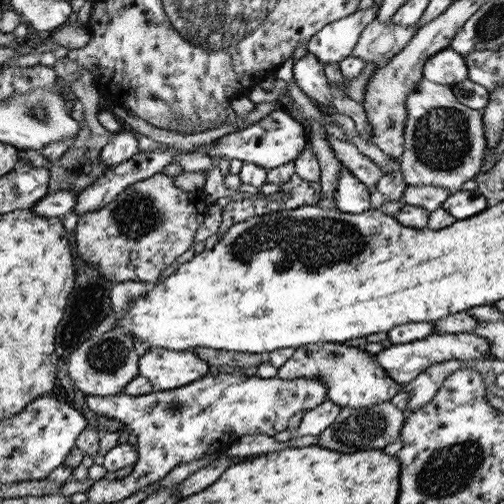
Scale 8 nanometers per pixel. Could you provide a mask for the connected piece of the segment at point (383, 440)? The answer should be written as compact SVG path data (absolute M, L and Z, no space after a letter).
M390 401L368 408L341 407L336 420L319 434L320 438L316 445L344 454L360 450L384 449L399 437L405 418L404 412Z

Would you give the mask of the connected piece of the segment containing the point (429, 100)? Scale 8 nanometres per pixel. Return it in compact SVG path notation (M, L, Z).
M422 80L406 99L406 125L404 126L404 152L399 158L400 172L407 186L440 186L454 194L462 191L462 186L481 173L487 153L484 137L482 110L473 110L460 104L451 87Z

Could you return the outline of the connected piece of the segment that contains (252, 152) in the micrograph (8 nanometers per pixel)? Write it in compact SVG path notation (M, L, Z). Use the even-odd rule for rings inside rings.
M279 110L268 114L256 124L248 125L245 130L236 131L228 134L208 147L202 147L200 150L192 148L190 152L200 152L211 157L226 156L231 160L239 160L244 163L254 164L262 169L272 170L286 164L294 162L300 152L307 147L308 132L306 124L301 123L295 116L289 115L287 110Z

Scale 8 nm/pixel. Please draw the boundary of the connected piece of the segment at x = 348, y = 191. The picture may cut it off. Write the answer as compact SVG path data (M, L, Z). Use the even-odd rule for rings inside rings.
M344 165L340 169L340 179L336 185L337 208L348 214L360 214L371 208L368 188Z

